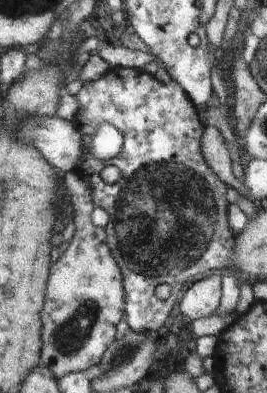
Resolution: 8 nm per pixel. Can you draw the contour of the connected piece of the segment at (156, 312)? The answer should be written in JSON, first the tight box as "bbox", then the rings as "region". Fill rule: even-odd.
{"bbox":[72,68,235,333],"region":[[[110,68],[96,81],[83,82],[83,87],[74,95],[77,99],[77,116],[72,120],[85,143],[83,157],[75,169],[91,185],[91,201],[94,207],[103,207],[109,215],[109,223],[104,227],[107,243],[123,277],[125,293],[125,321],[133,333],[152,333],[165,325],[165,321],[177,301],[183,297],[186,281],[197,281],[212,272],[229,272],[231,257],[235,251],[235,235],[232,233],[225,199],[228,186],[209,169],[201,153],[201,136],[204,126],[195,105],[188,94],[175,80],[161,83],[145,70]],[[99,125],[112,125],[123,135],[121,153],[113,157],[111,164],[121,171],[121,179],[113,185],[105,183],[101,171],[110,161],[99,161],[87,151],[91,147],[91,137],[97,133]],[[157,285],[169,285],[171,295],[165,300],[157,299]]]}

